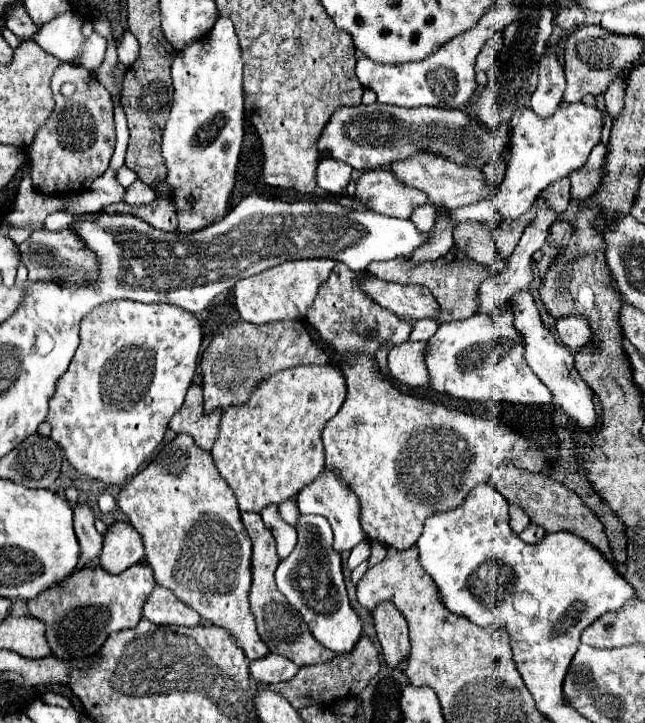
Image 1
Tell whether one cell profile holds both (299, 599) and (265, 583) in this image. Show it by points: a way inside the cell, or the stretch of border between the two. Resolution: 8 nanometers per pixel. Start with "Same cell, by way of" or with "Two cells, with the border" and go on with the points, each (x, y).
Two cells, with the border (281, 559), (275, 572), (276, 585), (280, 593), (286, 597), (288, 603), (294, 609), (301, 613), (312, 635), (324, 647), (337, 653), (337, 656)

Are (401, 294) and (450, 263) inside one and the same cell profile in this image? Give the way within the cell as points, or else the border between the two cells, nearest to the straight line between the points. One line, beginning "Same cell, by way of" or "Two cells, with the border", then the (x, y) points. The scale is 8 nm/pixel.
Two cells, with the border (372, 275), (392, 283), (416, 284), (428, 287), (434, 294), (434, 297), (436, 297), (436, 301), (440, 304), (440, 316), (435, 318)

